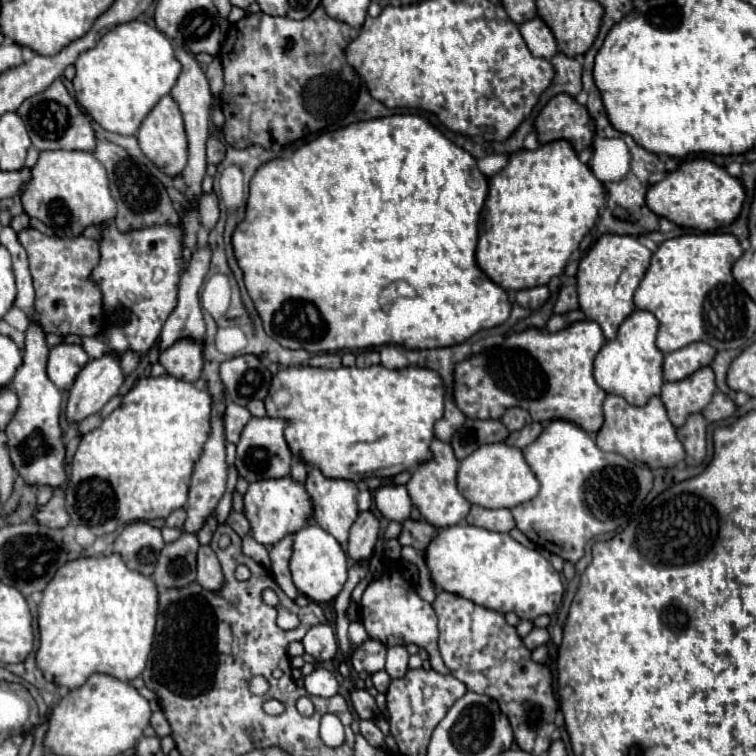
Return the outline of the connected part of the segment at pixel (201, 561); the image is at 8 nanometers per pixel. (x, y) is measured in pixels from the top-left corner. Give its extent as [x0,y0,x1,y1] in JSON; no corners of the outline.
[198,546,224,592]

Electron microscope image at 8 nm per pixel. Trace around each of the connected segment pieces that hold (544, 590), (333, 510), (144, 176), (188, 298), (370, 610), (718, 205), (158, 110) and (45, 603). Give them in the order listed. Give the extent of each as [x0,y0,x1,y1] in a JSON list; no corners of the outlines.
[[426,524,564,620],[306,468,358,546],[94,142,180,232],[162,246,210,350],[360,562,448,674],[646,158,746,232],[138,96,188,176],[36,554,158,690]]

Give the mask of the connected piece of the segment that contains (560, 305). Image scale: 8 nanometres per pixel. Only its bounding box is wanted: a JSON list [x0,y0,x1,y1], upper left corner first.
[554,284,578,314]

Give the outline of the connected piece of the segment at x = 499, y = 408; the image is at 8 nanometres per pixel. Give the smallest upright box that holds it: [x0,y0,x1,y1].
[454,320,606,434]

